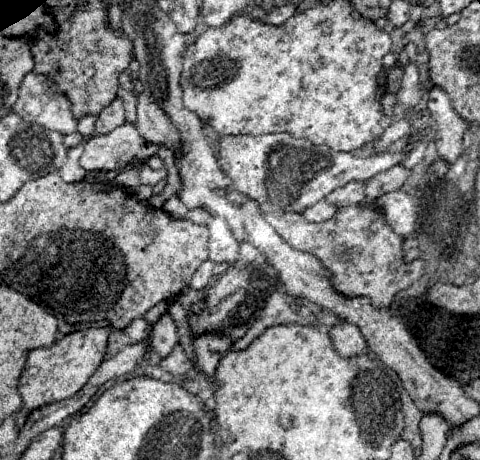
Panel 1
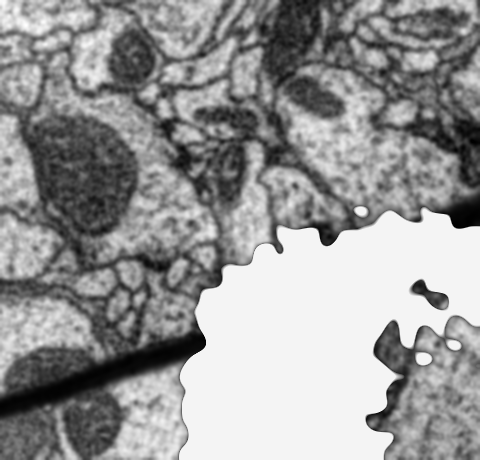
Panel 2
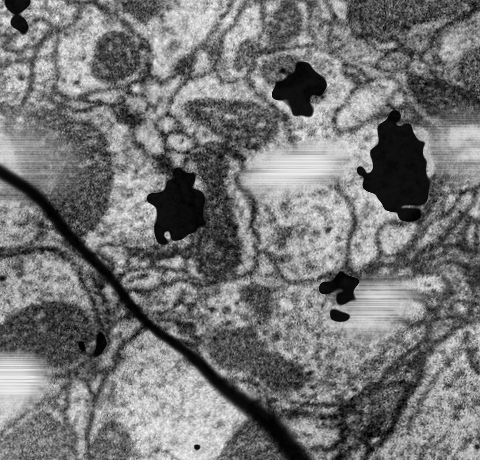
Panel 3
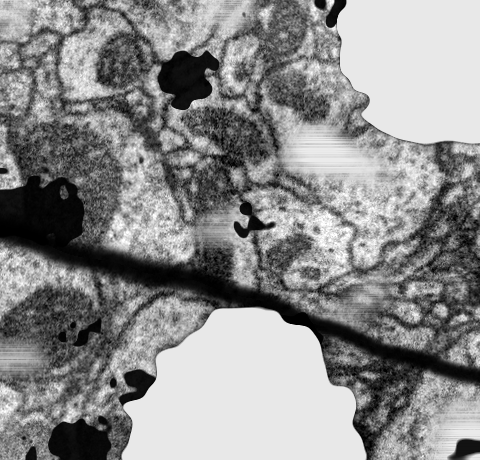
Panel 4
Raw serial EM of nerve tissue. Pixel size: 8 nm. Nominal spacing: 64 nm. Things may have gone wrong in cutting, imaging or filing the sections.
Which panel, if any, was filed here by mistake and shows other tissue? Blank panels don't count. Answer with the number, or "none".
none

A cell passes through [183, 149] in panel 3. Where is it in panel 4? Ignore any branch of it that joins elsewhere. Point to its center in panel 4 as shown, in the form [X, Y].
[176, 159]

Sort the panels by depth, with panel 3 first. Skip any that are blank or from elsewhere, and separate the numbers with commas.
3, 4, 2, 1

